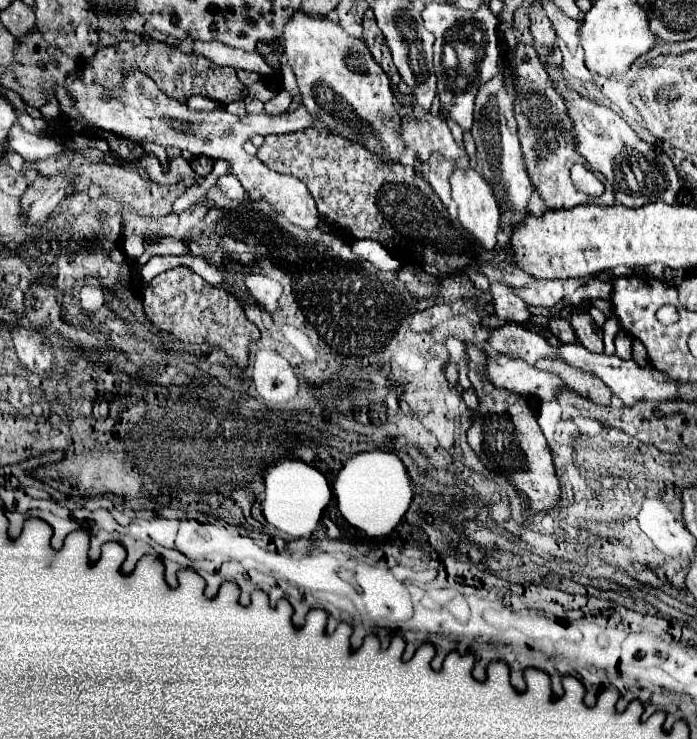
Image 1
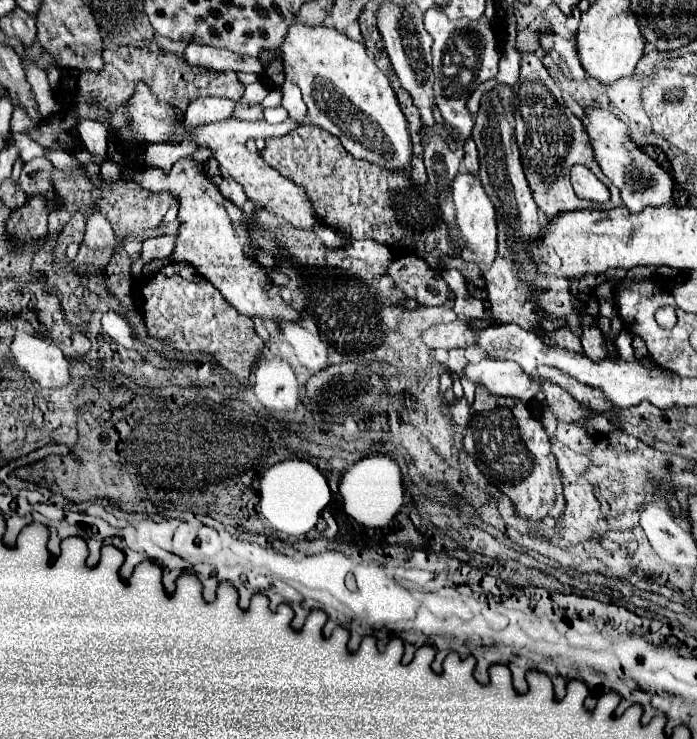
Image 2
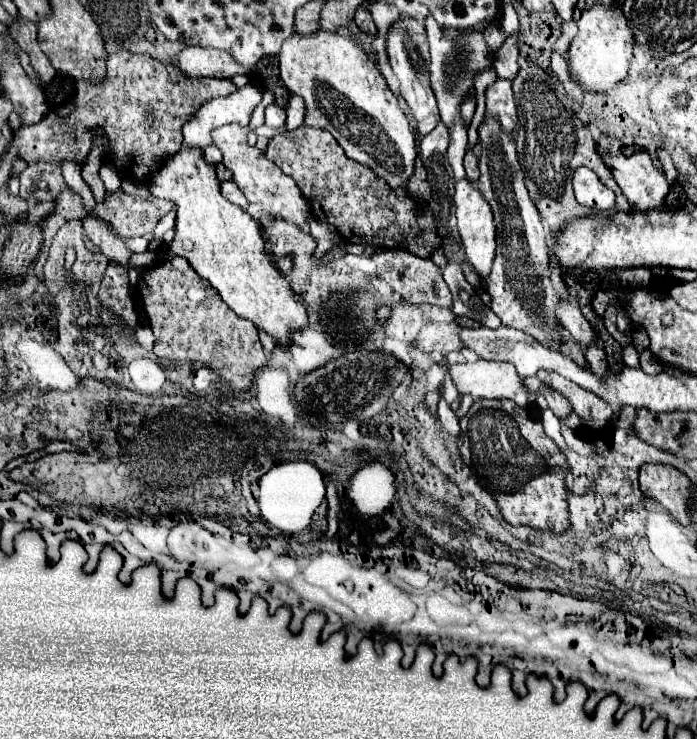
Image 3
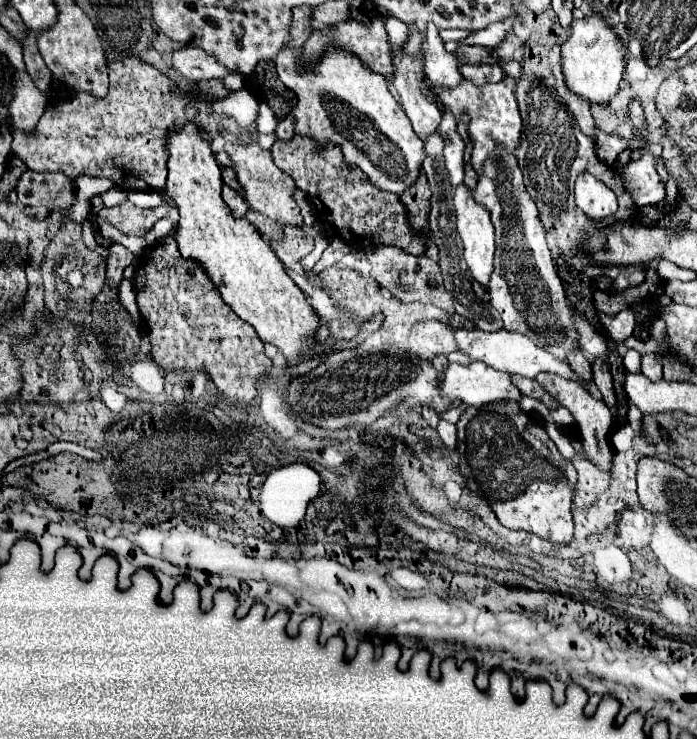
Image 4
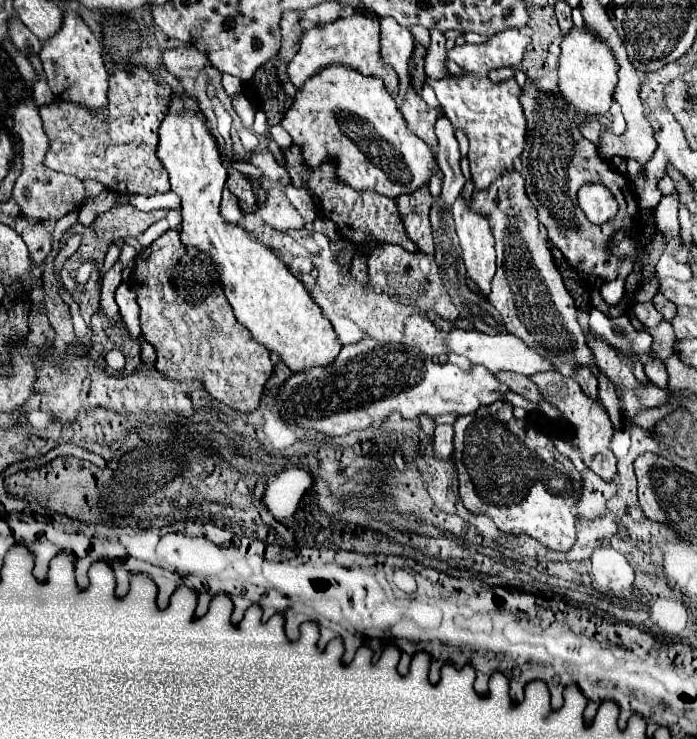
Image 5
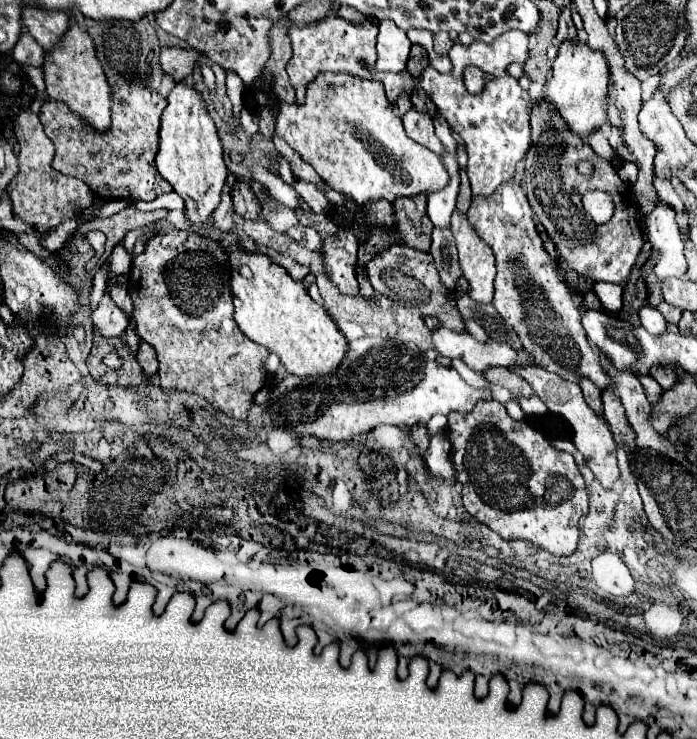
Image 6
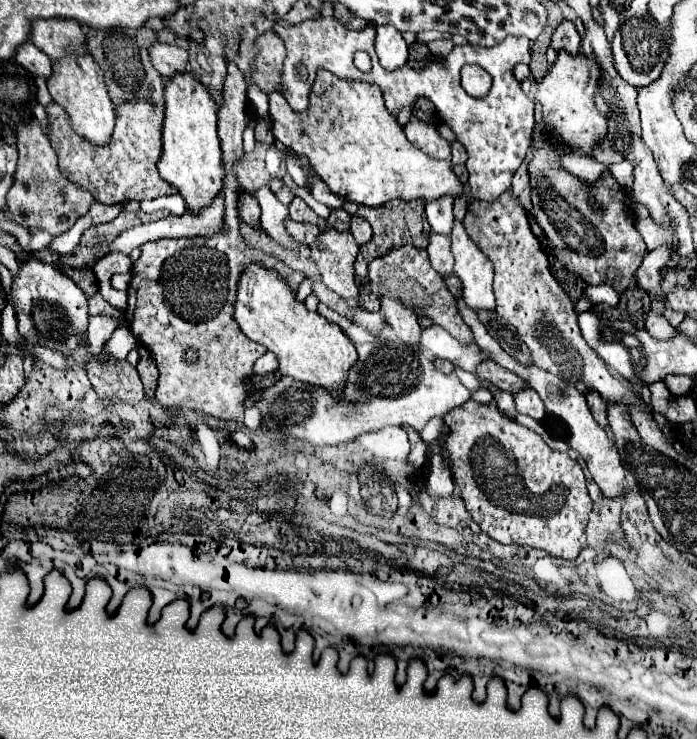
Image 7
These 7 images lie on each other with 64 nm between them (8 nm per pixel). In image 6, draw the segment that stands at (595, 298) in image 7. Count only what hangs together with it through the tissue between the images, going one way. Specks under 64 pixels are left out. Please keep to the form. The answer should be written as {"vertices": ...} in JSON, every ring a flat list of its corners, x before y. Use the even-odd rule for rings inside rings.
{"vertices":[[596,282,594,284,594,294,604,304,604,308,608,308,612,312,620,310,620,306,622,306,622,286,606,284,606,282]]}

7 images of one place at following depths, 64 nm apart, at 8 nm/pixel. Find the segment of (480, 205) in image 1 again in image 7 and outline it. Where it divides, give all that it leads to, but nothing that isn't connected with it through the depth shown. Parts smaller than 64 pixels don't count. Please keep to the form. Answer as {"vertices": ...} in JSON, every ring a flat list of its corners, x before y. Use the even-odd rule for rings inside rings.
{"vertices":[[460,222,454,224,450,240,450,250,454,254,454,274,462,282,464,302,472,310,496,310,492,292,492,262,476,248]]}

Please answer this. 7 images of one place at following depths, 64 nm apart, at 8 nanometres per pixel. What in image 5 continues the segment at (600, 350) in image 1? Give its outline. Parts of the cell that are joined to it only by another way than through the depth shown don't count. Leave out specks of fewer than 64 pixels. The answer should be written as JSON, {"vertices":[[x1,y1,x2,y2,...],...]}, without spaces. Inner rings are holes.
{"vertices":[[600,374,598,378,598,396,600,396,600,402,604,404,610,420,612,420,612,426,616,430,622,428,622,412,620,412,620,400,618,400,618,394,616,394,616,388,614,384,608,380,608,376]]}

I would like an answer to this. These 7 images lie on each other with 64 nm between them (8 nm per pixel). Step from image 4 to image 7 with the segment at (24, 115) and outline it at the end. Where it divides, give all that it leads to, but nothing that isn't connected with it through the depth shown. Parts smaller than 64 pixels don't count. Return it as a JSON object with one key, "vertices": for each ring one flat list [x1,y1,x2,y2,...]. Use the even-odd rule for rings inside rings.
{"vertices":[[32,120,32,124,24,124,18,130,18,168,14,174,14,184,8,192,8,212,10,218,24,228,40,228,52,236,64,234,70,230,78,218,88,214,92,206,92,196,88,192,80,192,76,184,66,180,56,164,56,152,50,146,50,140,40,130,40,124]]}

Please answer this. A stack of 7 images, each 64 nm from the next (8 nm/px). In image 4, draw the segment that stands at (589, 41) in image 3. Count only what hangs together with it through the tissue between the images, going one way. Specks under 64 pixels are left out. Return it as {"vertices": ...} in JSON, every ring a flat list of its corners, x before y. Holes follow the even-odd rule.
{"vertices":[[590,14,584,20,572,22,572,34,562,44,562,74,568,90,590,104,608,106,612,96,616,96,624,74,624,54,626,44,620,44,602,16]]}

